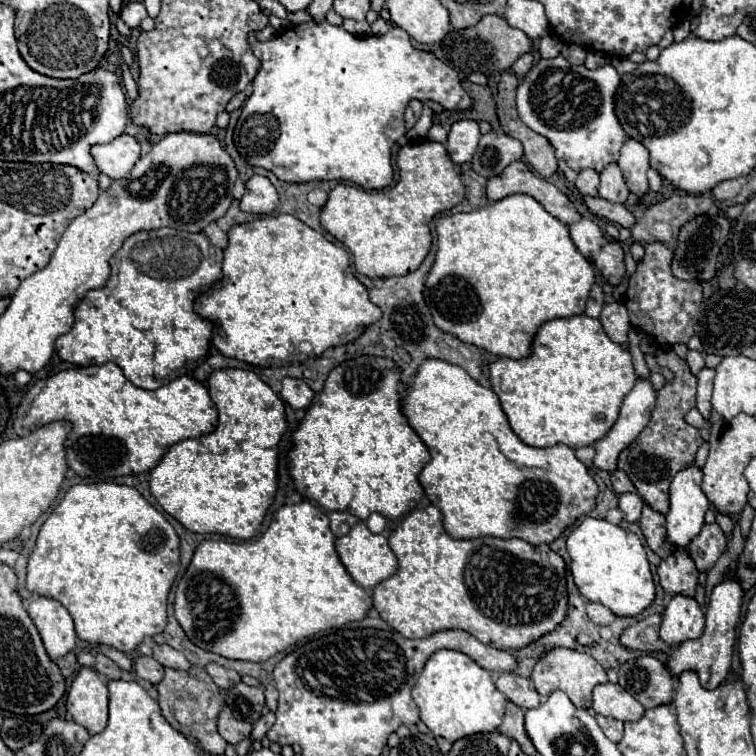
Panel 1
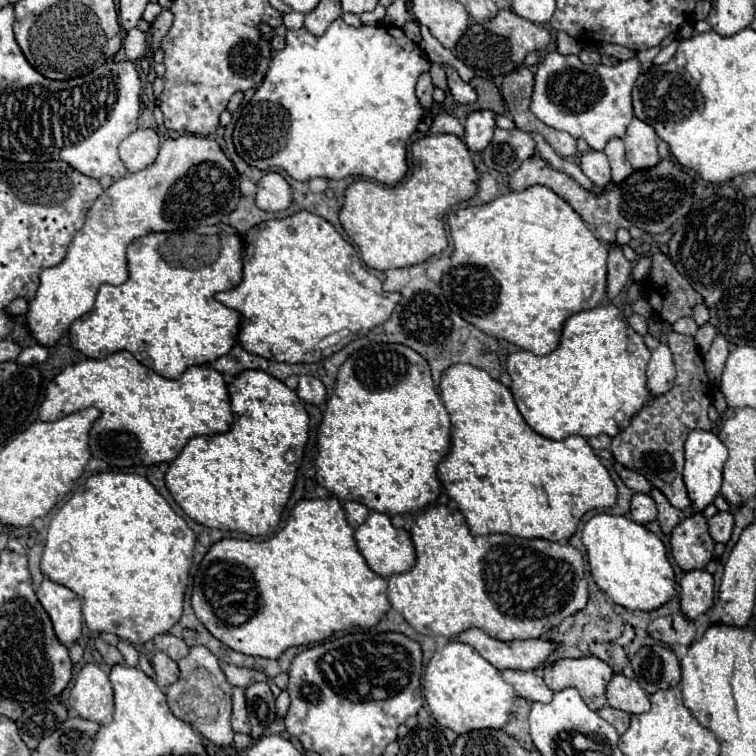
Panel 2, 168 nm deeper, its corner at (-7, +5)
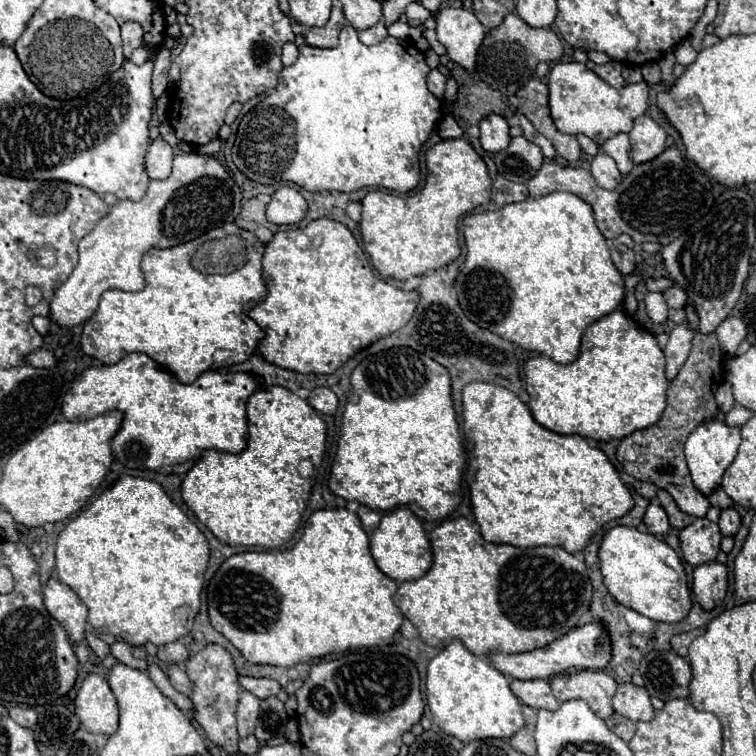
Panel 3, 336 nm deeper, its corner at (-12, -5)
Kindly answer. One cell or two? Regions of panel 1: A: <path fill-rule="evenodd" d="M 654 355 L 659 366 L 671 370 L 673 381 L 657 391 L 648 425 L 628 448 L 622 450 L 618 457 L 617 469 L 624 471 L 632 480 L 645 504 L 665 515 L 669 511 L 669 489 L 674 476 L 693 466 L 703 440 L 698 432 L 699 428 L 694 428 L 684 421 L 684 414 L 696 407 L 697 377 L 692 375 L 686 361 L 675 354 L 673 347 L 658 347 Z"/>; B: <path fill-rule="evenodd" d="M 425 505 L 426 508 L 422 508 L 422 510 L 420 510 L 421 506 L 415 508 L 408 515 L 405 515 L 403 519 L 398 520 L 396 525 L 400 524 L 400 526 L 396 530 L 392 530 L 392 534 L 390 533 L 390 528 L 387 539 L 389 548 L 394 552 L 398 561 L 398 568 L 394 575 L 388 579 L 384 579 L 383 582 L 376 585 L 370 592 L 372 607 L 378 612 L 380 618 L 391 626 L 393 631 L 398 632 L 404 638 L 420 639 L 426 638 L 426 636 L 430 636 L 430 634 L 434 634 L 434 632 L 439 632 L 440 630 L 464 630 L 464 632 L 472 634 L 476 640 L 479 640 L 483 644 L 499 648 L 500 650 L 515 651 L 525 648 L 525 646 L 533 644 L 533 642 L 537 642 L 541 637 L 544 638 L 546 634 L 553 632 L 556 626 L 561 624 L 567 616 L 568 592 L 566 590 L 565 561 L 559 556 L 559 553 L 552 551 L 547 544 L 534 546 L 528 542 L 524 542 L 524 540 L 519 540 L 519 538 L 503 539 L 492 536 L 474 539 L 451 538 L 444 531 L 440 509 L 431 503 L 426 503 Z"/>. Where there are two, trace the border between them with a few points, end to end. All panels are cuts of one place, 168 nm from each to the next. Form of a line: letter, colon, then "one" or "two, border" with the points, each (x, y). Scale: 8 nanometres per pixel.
A: one
B: one

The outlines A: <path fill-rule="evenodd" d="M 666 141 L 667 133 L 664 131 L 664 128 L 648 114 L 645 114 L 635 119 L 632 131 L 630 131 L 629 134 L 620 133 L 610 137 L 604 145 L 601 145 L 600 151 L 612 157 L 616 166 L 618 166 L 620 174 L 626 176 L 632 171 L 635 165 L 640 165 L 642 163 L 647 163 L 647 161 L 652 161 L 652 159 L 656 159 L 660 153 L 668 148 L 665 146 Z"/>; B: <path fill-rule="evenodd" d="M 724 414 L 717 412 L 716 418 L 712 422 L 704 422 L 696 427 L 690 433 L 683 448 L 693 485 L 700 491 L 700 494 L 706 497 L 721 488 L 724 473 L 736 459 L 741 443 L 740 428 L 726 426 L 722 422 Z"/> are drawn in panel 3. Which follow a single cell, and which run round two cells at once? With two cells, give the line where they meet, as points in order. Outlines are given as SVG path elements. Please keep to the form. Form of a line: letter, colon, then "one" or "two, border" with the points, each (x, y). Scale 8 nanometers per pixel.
A: two, border (628, 134), (630, 157), (635, 164)
B: one

